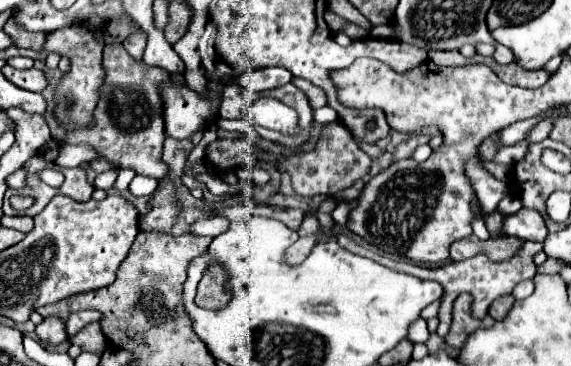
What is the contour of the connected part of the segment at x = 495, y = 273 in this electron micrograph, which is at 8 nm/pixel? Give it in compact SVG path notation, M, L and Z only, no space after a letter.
M320 228L320 232L322 232L324 236L334 236L334 238L338 240L338 244L344 246L346 250L350 250L350 252L354 252L354 254L360 254L360 256L366 256L366 258L370 258L370 260L376 260L378 264L384 264L384 266L394 268L394 270L400 270L400 272L408 272L408 274L412 274L412 276L416 276L416 278L428 278L428 280L440 282L442 288L444 288L444 294L446 294L446 298L444 298L444 302L442 302L442 306L440 306L440 314L438 314L438 318L440 318L438 336L442 336L442 338L444 338L444 336L448 334L448 330L450 330L450 324L452 324L452 308L454 308L454 300L456 300L458 294L468 292L468 294L472 296L472 316L474 316L476 320L482 320L482 318L488 314L488 306L494 302L494 298L504 296L504 294L510 294L516 284L520 284L522 280L534 278L534 274L536 274L536 264L534 264L533 258L535 254L543 250L543 243L526 241L510 260L504 260L504 262L492 262L488 256L476 254L476 256L472 256L470 260L464 260L464 262L448 262L448 264L444 264L442 268L432 268L432 270L428 270L428 268L422 268L422 266L416 266L416 264L410 264L410 262L404 262L404 260L390 260L390 258L386 258L386 256L374 254L374 252L362 248L362 246L356 246L356 242L350 240L348 236L336 234L332 228Z

